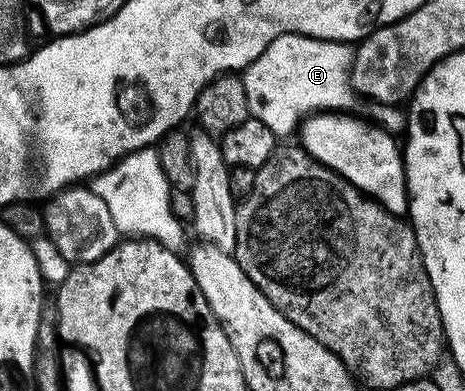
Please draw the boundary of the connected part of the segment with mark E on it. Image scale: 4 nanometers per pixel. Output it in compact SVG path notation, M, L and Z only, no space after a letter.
M290 32L273 40L241 73L244 82L244 94L248 96L248 110L253 119L264 122L275 137L282 138L290 131L297 129L303 119L319 110L338 110L352 93L352 69L354 66L355 49L341 40L317 40L311 36L298 36Z

